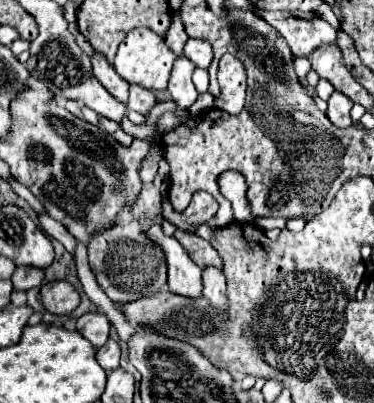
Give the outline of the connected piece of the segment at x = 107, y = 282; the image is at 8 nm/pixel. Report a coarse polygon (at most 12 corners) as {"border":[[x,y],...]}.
{"border":[[123,208],[89,242],[113,302],[167,284],[165,256]]}

